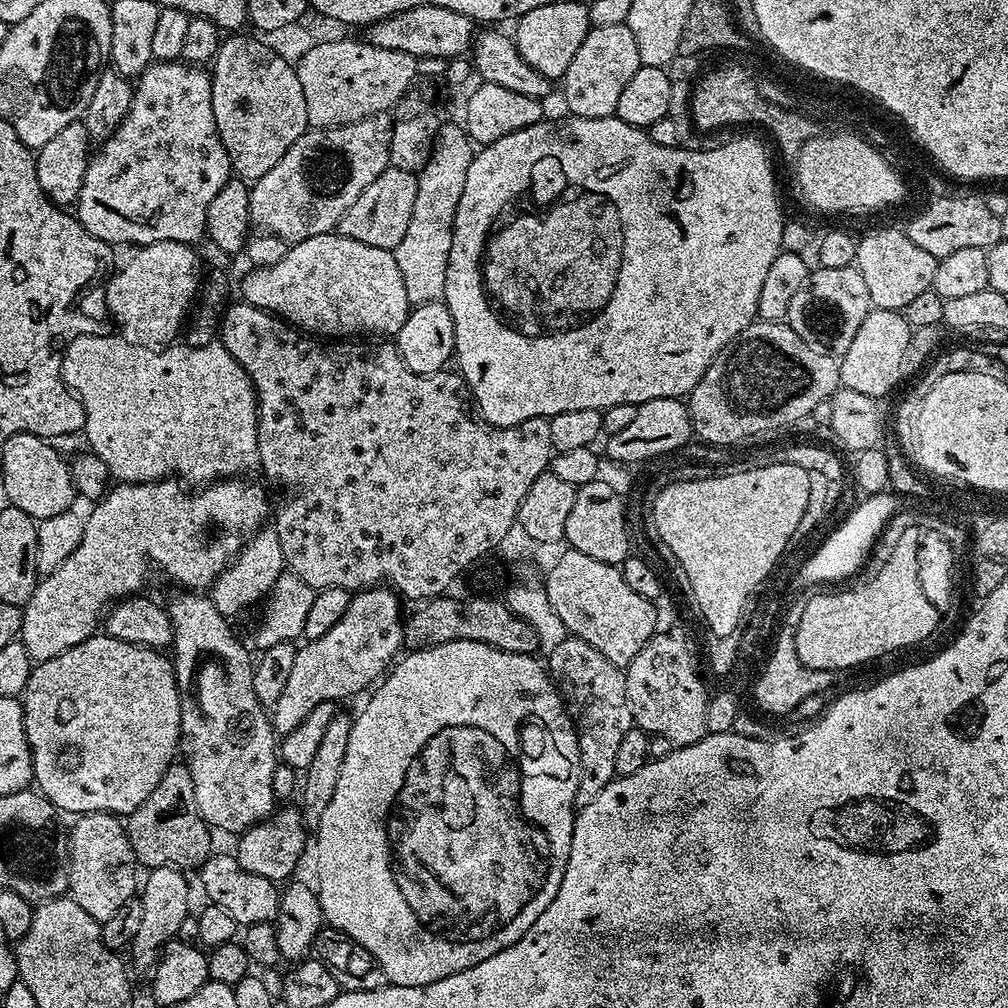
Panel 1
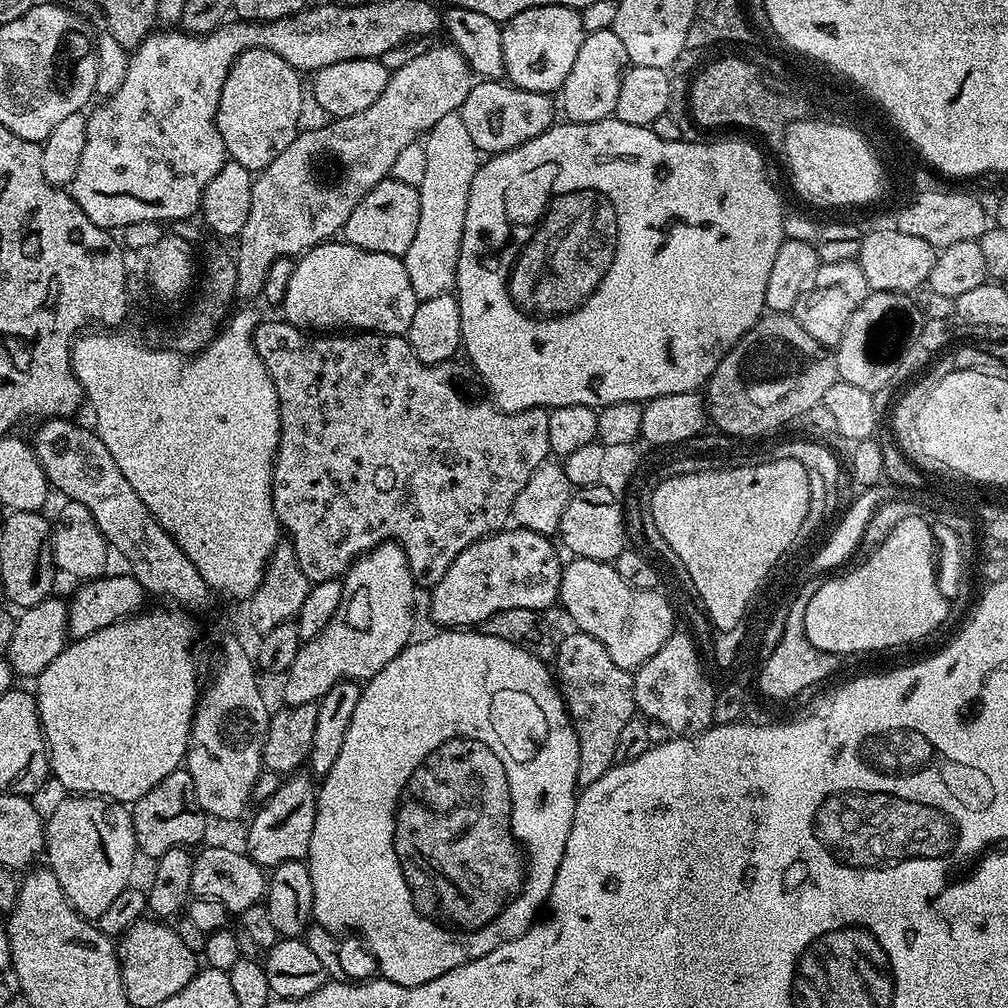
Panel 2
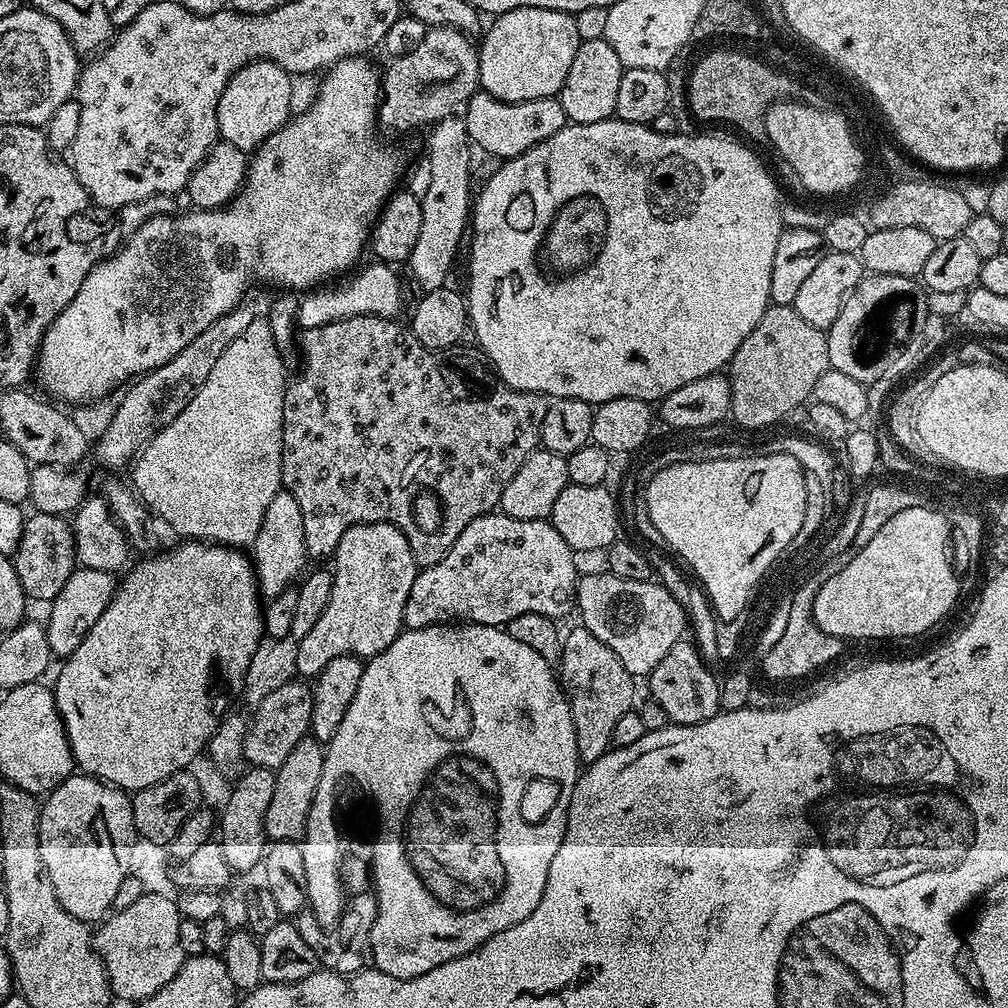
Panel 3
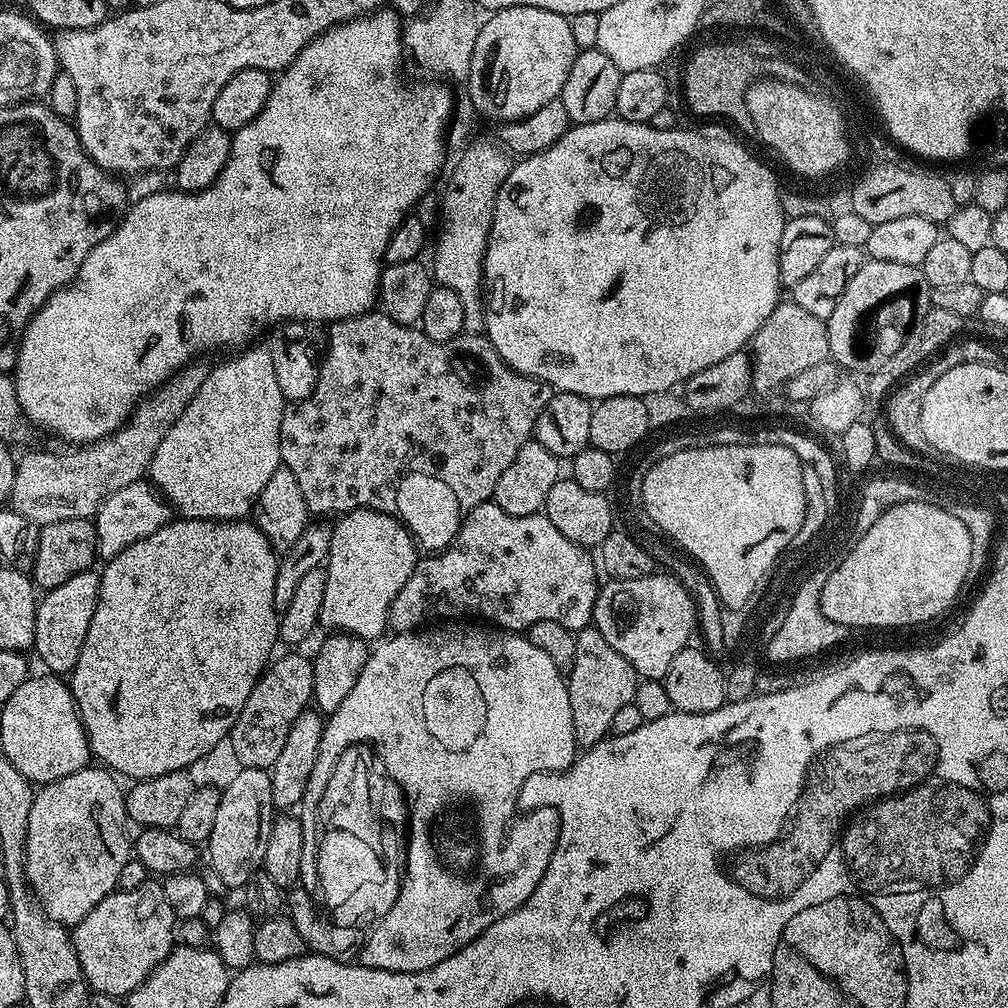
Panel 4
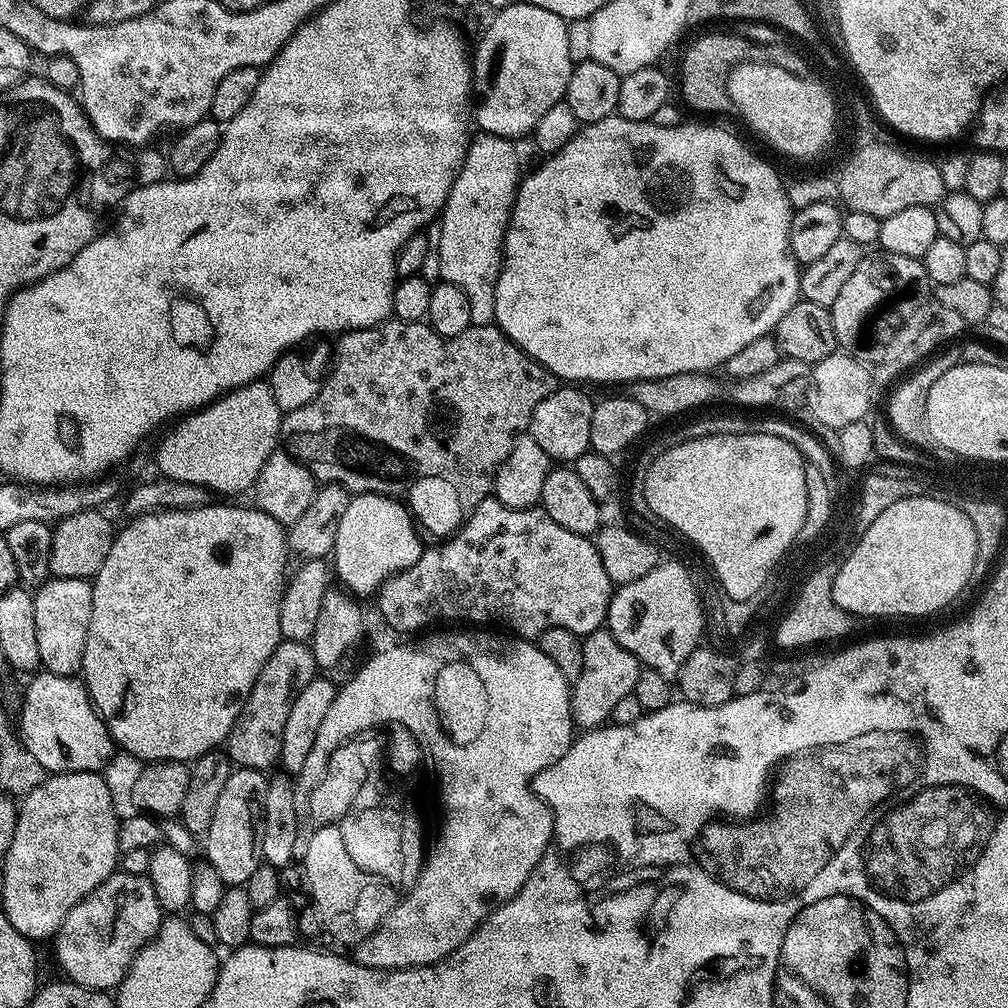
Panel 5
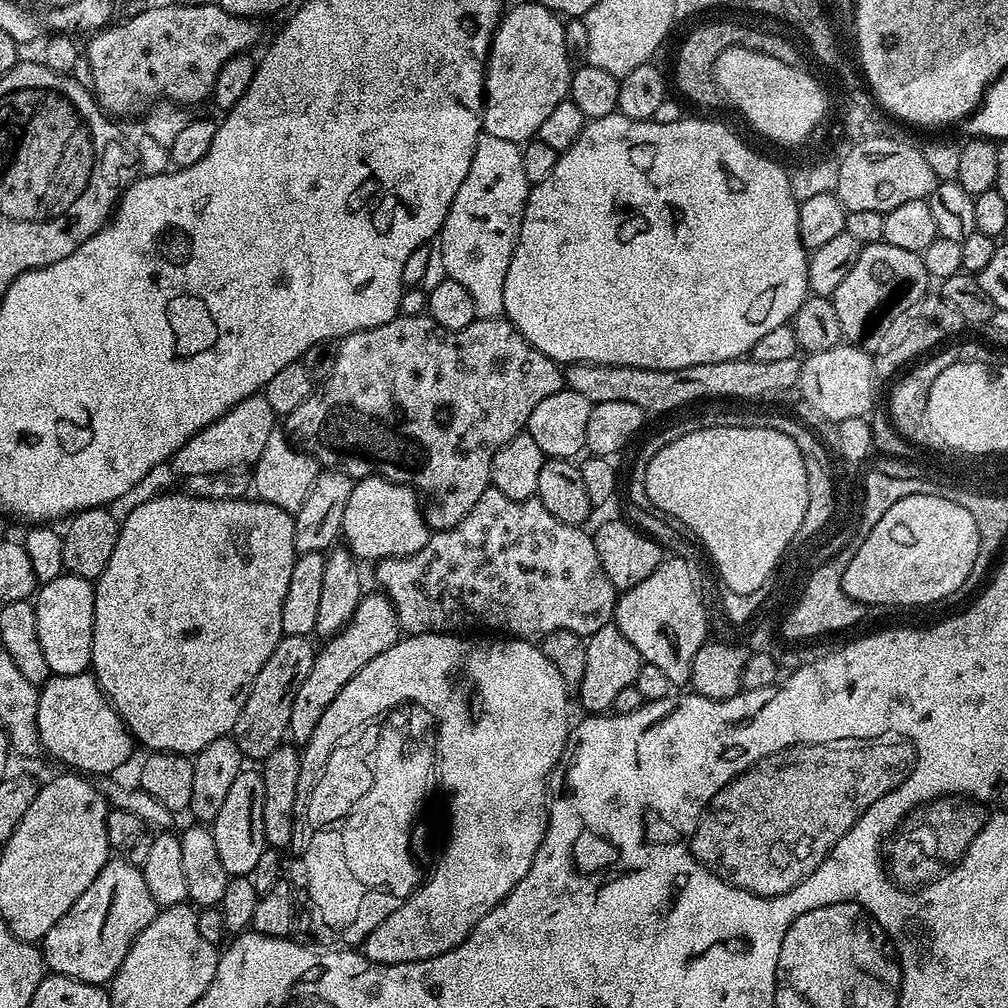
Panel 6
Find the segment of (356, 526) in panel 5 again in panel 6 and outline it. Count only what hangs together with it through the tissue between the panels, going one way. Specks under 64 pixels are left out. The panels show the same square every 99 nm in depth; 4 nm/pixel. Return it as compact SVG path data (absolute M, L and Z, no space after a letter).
M381 476L355 481L350 502L346 502L342 536L357 561L379 562L391 556L409 556L426 546L429 535L430 525L422 511L421 497L409 485L396 484Z

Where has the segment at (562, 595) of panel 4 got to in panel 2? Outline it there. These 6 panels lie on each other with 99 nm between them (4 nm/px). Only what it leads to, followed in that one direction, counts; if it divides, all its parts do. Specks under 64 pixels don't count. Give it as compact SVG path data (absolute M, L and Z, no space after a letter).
M515 526L505 527L489 536L481 536L466 550L450 562L450 570L442 574L436 584L431 585L432 597L428 600L428 608L432 611L432 620L444 630L464 630L469 626L483 625L494 614L502 610L547 610L557 603L560 594L560 579L564 573L564 564L556 553L557 545L549 537L538 534L534 530L526 530Z

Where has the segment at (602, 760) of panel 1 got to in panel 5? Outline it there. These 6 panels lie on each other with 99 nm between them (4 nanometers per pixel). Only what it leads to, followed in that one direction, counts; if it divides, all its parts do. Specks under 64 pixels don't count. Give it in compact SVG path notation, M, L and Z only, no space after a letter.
M607 627L594 630L589 636L583 637L583 642L582 674L578 674L578 678L570 684L572 723L577 729L591 730L605 727L612 719L614 705L621 698L633 695L642 665Z

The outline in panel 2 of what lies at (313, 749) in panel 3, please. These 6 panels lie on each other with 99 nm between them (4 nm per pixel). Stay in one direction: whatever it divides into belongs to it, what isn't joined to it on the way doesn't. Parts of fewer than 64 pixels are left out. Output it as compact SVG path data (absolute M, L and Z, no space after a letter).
M292 774L281 779L278 790L261 804L248 828L247 855L265 870L276 868L282 862L304 860L308 855L310 834L314 834L317 785L311 775Z

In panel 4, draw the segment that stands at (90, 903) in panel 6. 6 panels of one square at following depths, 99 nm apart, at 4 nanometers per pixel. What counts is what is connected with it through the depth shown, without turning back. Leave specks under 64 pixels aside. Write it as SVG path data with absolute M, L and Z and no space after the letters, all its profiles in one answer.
M149 882L138 886L134 890L120 888L111 892L82 922L78 922L71 929L72 945L78 954L78 962L86 978L89 989L102 996L126 998L134 989L139 988L148 975L172 953L178 944L178 917L174 910L170 910L170 902L166 902L164 885L160 882Z

